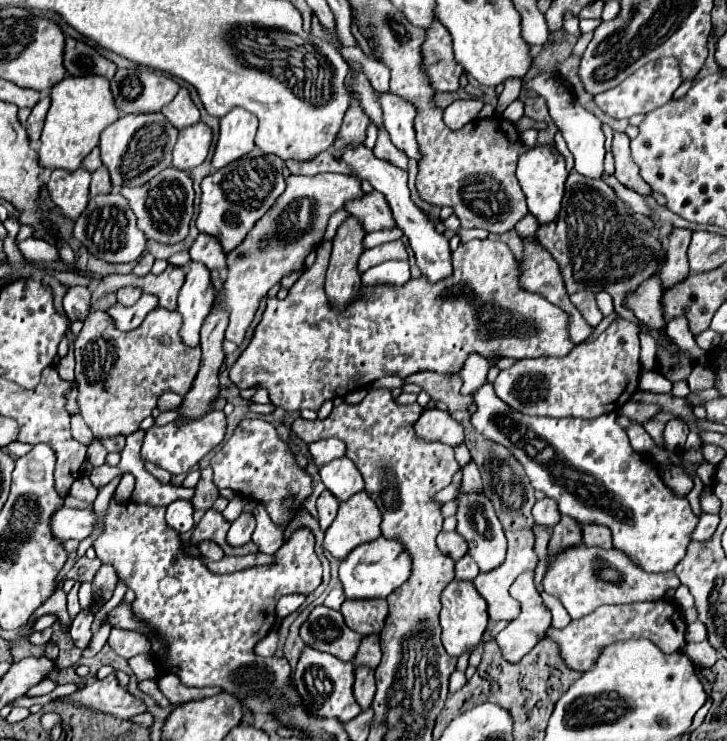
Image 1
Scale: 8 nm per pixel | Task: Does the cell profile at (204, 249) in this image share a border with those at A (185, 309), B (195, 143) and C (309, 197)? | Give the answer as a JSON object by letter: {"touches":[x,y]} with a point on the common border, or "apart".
{"A":{"touches":[202,264]},"B":"apart","C":{"touches":[227,265]}}

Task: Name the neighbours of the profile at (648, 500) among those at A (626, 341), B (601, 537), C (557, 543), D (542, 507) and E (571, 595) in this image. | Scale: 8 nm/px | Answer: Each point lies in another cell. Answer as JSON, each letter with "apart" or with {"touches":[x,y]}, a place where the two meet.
{"A":{"touches":[543,416]},"B":{"touches":[602,525]},"C":{"touches":[573,518]},"D":{"touches":[556,503]},"E":{"touches":[639,566]}}

